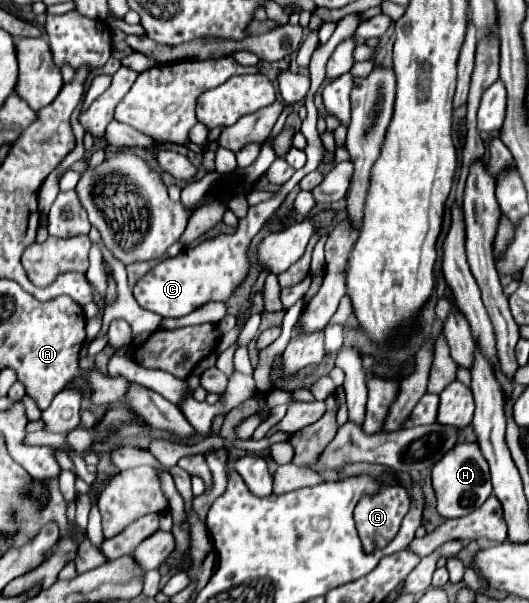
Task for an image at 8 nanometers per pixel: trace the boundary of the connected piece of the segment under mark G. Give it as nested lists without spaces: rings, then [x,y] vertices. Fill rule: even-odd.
[[[401,486],[383,488],[377,496],[365,496],[355,508],[355,524],[367,552],[385,548],[397,534],[409,510],[409,496]]]

